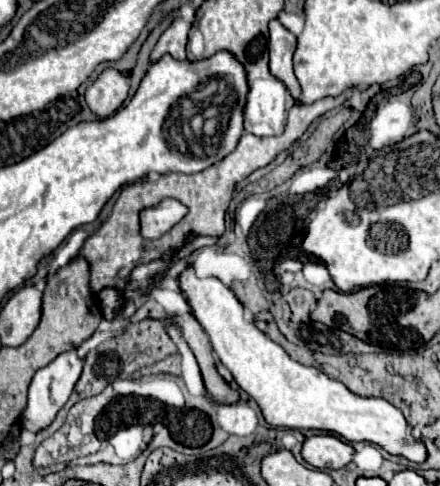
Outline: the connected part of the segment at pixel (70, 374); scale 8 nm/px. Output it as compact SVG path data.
M74 348L74 350L68 350L66 354L60 354L54 362L50 362L48 366L40 368L40 370L34 374L32 384L30 384L30 390L28 390L26 408L24 408L20 420L10 428L8 436L4 438L4 444L14 442L16 436L22 434L22 432L34 432L34 434L36 434L36 432L48 428L48 426L54 422L58 410L66 404L70 392L74 390L74 384L76 384L80 372L82 372L82 364L84 364L84 362L82 362L80 358L76 358L76 348Z

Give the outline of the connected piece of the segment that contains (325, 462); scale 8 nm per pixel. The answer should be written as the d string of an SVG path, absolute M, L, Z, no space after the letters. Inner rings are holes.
M316 434L304 440L302 444L302 458L314 466L324 470L344 468L354 456L354 448L330 434Z

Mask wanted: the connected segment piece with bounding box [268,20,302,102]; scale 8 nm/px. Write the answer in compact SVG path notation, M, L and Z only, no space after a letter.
M278 20L270 22L270 74L278 78L290 92L290 96L298 102L302 88L296 80L294 68L292 68L292 56L296 50L296 36L286 30Z

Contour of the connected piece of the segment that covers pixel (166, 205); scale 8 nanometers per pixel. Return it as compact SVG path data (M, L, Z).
M172 198L162 200L158 206L146 208L142 212L142 236L160 238L174 224L178 224L186 216L186 212L186 206Z

